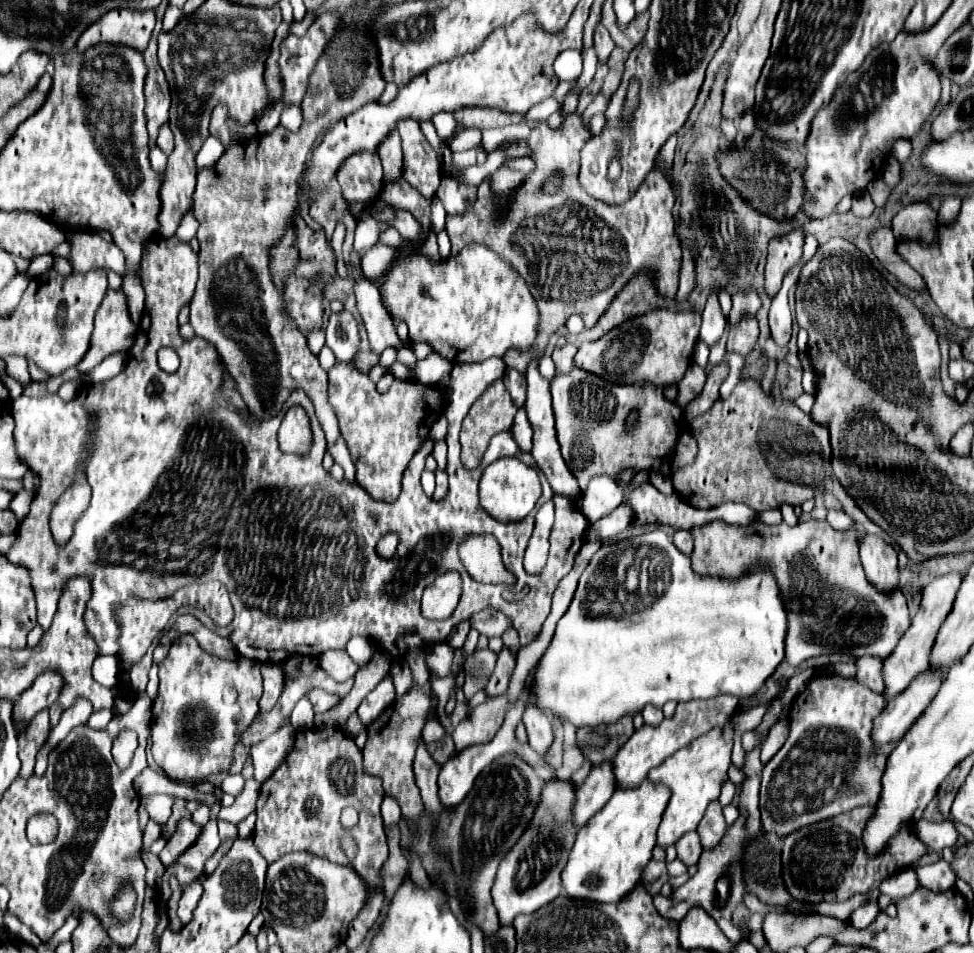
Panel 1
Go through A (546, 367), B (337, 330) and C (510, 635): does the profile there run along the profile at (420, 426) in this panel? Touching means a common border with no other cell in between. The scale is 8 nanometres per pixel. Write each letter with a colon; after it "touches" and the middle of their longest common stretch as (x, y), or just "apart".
A: apart
B: touches (345, 362)
C: apart

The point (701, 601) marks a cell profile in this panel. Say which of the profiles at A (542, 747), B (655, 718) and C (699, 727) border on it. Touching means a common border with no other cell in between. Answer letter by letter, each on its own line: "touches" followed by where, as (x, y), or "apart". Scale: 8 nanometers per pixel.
A: touches (540, 709)
B: touches (653, 707)
C: touches (711, 698)

